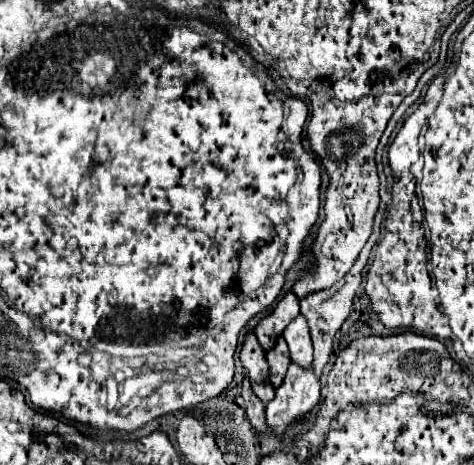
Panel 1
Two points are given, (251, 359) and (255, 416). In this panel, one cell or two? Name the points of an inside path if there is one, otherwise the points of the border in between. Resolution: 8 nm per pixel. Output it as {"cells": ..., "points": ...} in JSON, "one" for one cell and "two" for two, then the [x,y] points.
{"cells":"two","points":[[246,377],[249,379],[251,390],[258,396],[258,399],[260,399],[260,401],[265,406]]}

